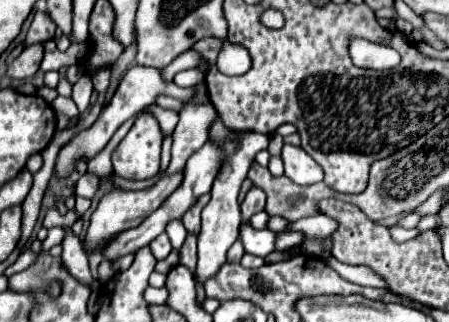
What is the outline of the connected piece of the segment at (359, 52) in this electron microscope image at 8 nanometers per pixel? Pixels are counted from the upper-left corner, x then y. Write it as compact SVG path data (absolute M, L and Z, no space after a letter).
M353 39L349 55L357 67L365 69L393 69L399 65L399 53L391 47L371 43L367 39Z

